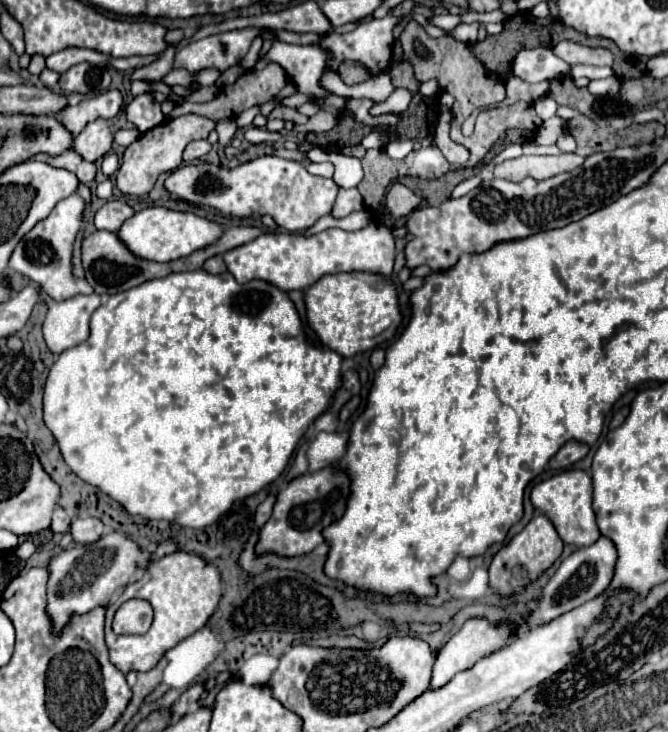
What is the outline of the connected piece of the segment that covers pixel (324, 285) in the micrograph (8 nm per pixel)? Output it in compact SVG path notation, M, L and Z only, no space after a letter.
M347 272L319 278L305 290L305 316L319 340L343 358L351 358L379 342L391 340L401 324L395 286L387 276L369 272Z

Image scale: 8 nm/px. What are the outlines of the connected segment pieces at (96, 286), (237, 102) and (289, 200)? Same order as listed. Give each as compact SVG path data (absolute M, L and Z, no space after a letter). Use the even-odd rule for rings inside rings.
M237 226L237 228L229 228L223 232L223 236L211 244L211 246L205 246L185 258L179 258L179 260L173 260L173 262L165 262L165 264L159 264L159 262L149 262L149 260L141 260L137 256L133 256L121 242L119 238L113 234L113 232L93 232L89 234L87 238L83 238L83 268L85 268L85 278L87 282L93 286L93 290L101 296L105 294L117 294L117 292L125 292L129 288L135 288L147 280L153 280L153 278L163 278L171 272L187 272L187 270L199 270L203 266L203 262L215 254L223 254L231 248L237 248L245 242L251 242L253 238L257 238L261 232L257 228L243 228L243 226Z
M267 66L263 70L249 70L245 72L235 84L221 88L221 92L207 104L191 104L191 102L181 102L175 104L175 108L171 110L171 114L167 114L167 118L175 118L175 116L183 116L183 114L197 114L197 116L205 116L213 122L223 120L223 118L235 118L239 112L255 106L255 104L263 104L267 100L271 100L273 96L277 96L281 92L281 88L285 88L287 78L283 76L281 70L277 70L277 66Z
M259 156L235 168L217 164L185 164L173 170L165 180L165 190L189 204L203 204L219 210L225 216L249 218L253 214L269 214L283 230L303 232L321 216L331 214L339 186L331 178L313 176L303 164L283 160L279 156Z

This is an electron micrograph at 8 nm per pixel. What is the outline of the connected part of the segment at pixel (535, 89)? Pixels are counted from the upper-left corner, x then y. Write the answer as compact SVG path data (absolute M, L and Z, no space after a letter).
M509 78L505 82L505 88L507 88L507 96L499 106L509 106L509 104L515 104L519 100L533 102L535 98L543 96L547 86L545 84L529 84L529 82L523 82L521 78Z

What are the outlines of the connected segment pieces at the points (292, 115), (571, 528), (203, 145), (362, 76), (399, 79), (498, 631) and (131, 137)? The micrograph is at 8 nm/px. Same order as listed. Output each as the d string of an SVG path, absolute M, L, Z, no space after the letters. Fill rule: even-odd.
M285 106L275 108L269 118L281 118L281 120L285 120L285 122L289 120L289 122L293 122L293 124L305 124L305 122L307 122L307 116L299 114L295 108L285 108Z
M565 470L565 472L559 472L539 484L533 486L531 490L531 502L535 506L537 512L545 514L559 538L565 542L565 544L573 544L573 546L591 546L595 544L595 540L599 540L601 532L595 524L595 514L593 514L593 508L591 508L591 476L583 470Z
M195 140L195 142L189 142L187 148L185 148L185 154L183 154L183 160L185 160L185 162L201 160L209 150L211 150L211 144L209 144L207 140Z
M345 62L339 66L339 76L343 78L343 82L347 84L357 84L363 82L367 78L371 78L371 74L361 66L361 64L353 64L353 62Z
M403 60L403 62L395 64L393 70L389 70L389 78L391 78L391 82L393 82L395 88L407 88L411 94L419 92L421 82L415 80L413 64L409 60Z
M477 618L467 620L465 626L463 626L463 628L443 646L443 650L439 652L439 656L437 656L437 660L435 660L435 666L433 666L431 686L433 686L433 688L439 688L439 686L447 684L457 672L471 668L479 658L489 656L491 652L499 650L499 648L505 646L511 638L513 638L513 628L509 628L509 626L493 628L487 620L477 620Z
M121 128L121 130L117 130L117 132L113 134L113 138L115 138L117 144L121 144L121 146L129 146L131 142L135 142L135 140L139 138L139 130L137 130L137 128L131 128L131 130Z

